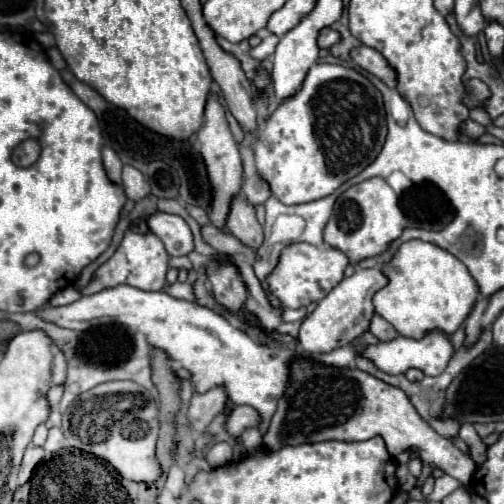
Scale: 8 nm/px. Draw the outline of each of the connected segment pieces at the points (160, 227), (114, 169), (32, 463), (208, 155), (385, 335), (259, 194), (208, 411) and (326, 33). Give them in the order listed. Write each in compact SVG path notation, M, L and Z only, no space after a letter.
M156 212L148 218L148 228L164 242L170 256L186 256L194 250L192 230L180 216Z
M104 148L104 150L102 150L102 160L104 160L104 168L106 168L106 174L108 174L110 182L122 184L120 176L122 176L122 166L124 166L124 164L122 164L120 158L116 156L116 152L114 152L112 148Z
M28 446L26 452L24 452L24 460L22 460L22 466L20 466L20 472L18 472L18 480L20 484L28 482L30 476L32 476L32 470L36 468L36 464L44 458L44 450L40 446Z
M210 92L208 100L206 100L204 124L198 130L198 140L202 144L200 154L206 162L208 178L210 178L210 184L212 184L212 196L214 196L214 202L212 202L208 216L210 216L214 226L224 226L228 210L230 210L230 200L232 200L232 196L236 196L240 192L240 186L242 186L242 158L240 158L238 144L236 144L236 140L230 132L230 126L228 126L228 120L226 120L226 110L220 104L220 98L214 92Z
M378 314L372 316L368 330L370 330L378 340L392 340L392 338L396 338L396 334L398 334L398 332L392 328L392 324L388 324L388 322L386 322L382 316L378 316Z
M258 174L248 176L248 180L246 180L244 186L242 186L242 194L244 194L254 206L264 204L264 202L272 196L272 192L270 192L270 188L268 188L268 182L266 182L262 176L258 176Z
M216 386L210 388L204 394L194 394L190 408L188 408L188 422L192 430L204 432L208 428L208 424L226 408L228 402L228 394L224 386Z
M322 28L318 34L318 46L320 48L330 48L338 40L340 40L340 34L336 30L330 30L330 28Z

